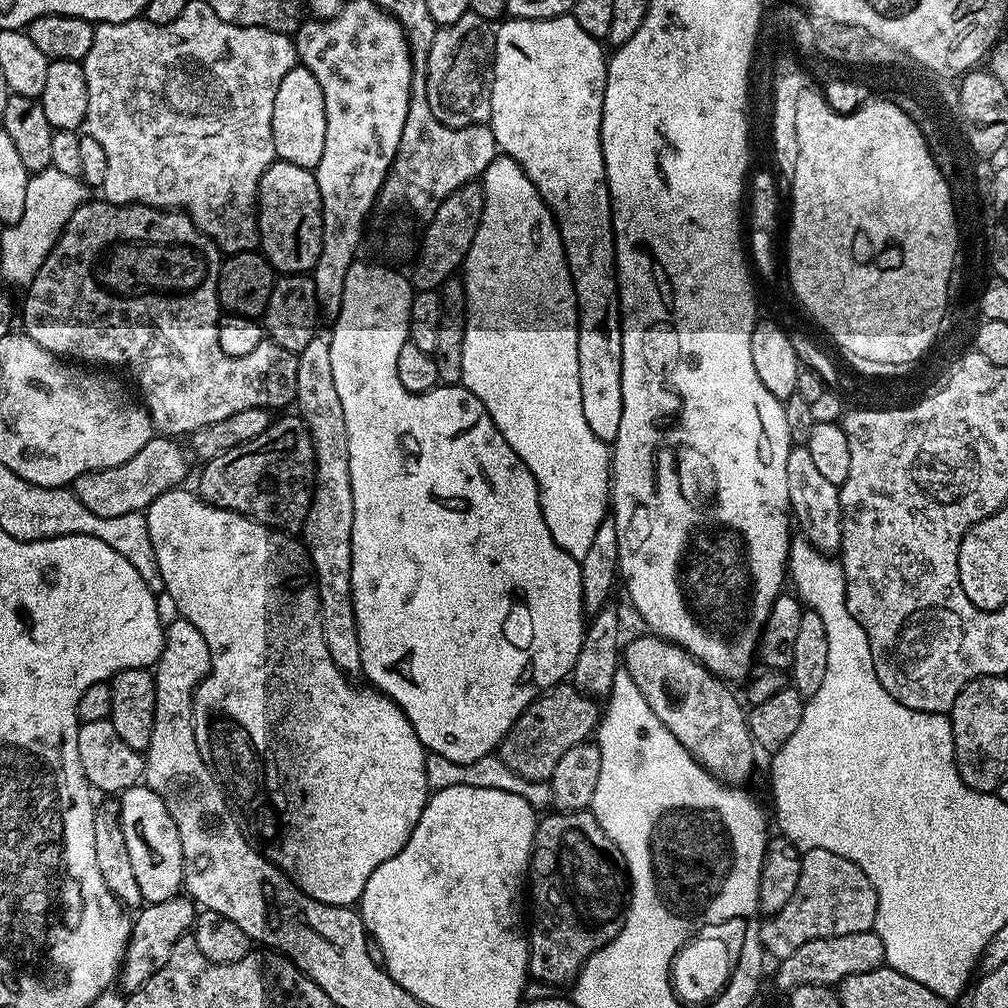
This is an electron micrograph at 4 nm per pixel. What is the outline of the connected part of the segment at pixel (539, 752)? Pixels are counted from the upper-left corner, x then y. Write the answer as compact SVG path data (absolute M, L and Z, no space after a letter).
M561 682L555 688L540 693L534 703L510 726L506 738L498 749L499 758L522 778L534 781L551 781L554 766L562 754L595 733L602 715L602 708L593 697L581 692L571 682Z

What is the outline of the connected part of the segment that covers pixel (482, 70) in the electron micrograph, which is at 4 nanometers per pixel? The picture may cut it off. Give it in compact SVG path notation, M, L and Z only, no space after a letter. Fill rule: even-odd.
M471 10L464 12L462 18L453 24L437 27L434 34L434 46L430 46L428 73L426 74L426 98L430 98L430 110L434 110L434 118L442 122L442 126L465 128L475 124L488 124L492 118L492 75L496 61L496 34L493 25L483 20Z

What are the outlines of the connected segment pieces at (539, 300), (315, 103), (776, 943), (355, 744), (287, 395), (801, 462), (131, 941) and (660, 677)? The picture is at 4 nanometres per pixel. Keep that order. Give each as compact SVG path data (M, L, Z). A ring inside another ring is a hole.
M500 154L497 155L490 166L486 166L482 177L484 189L484 213L480 219L478 230L474 234L474 242L470 246L462 265L462 279L464 282L464 294L466 297L466 327L464 329L464 345L462 346L462 384L472 391L486 406L490 418L494 418L494 426L510 442L514 454L522 458L522 462L534 474L536 484L540 487L540 505L542 514L546 518L546 526L550 526L550 534L554 542L562 550L566 550L575 560L580 561L590 550L590 542L594 542L594 533L598 526L610 512L610 481L612 479L612 457L610 448L605 441L599 440L586 426L586 414L582 414L582 386L578 382L578 330L580 316L576 312L576 295L572 289L572 275L568 269L568 261L564 258L564 247L560 241L560 231L556 229L556 217L546 206L546 202L538 194L534 182L514 162L514 158Z
M302 66L290 69L282 78L282 86L278 86L278 94L274 94L272 137L279 159L313 170L322 162L322 150L326 150L326 102L318 78Z
M810 850L800 857L802 874L798 874L798 886L790 897L790 902L782 906L776 915L767 917L760 926L760 943L769 957L776 956L777 961L785 960L798 946L810 942L814 938L830 938L842 934L858 934L870 932L876 927L876 911L878 910L878 894L862 874L862 870L854 862L842 858L838 854L830 854L830 850Z
M177 486L158 494L158 498L150 502L144 517L150 530L154 554L158 558L164 592L180 611L177 613L182 619L194 625L198 634L206 638L206 646L210 650L212 669L192 696L192 725L196 728L196 741L202 762L206 762L209 772L222 789L240 831L261 856L271 860L310 898L339 908L355 905L366 890L370 874L374 874L374 870L378 870L382 862L394 858L394 854L398 854L402 846L406 846L418 818L422 818L422 810L427 806L430 795L426 750L418 734L414 734L414 726L410 726L404 711L389 696L383 696L381 692L373 691L368 686L356 689L352 685L355 683L342 670L338 670L338 666L334 666L334 658L328 655L326 642L322 638L320 599L314 587L308 549L303 543L289 533L268 528L249 516L207 504L195 491L187 492L186 489L187 487Z
M103 198L89 199L88 203L78 210L74 210L70 222L66 222L55 246L42 262L38 274L26 285L25 292L28 293L24 296L23 335L38 342L38 346L42 346L42 350L53 352L56 356L67 358L72 362L97 360L100 364L113 364L116 368L125 368L136 379L136 384L140 387L138 396L142 401L142 407L148 411L153 429L161 436L187 437L202 426L210 426L210 422L222 422L222 418L230 418L230 414L238 414L238 410L250 410L251 408L277 410L276 408L284 408L287 404L289 407L296 399L296 387L298 386L297 353L286 350L277 344L265 342L254 346L254 350L250 350L250 354L231 356L226 354L226 350L222 350L222 346L218 346L222 309L216 287L220 277L221 263L222 252L216 241L199 231L195 222L182 211L149 208L147 204L109 204Z
M795 447L786 458L786 490L794 524L801 528L803 539L809 540L822 554L839 553L842 538L840 489L816 469L808 447Z
M184 894L166 898L166 902L144 904L132 920L132 937L128 939L124 963L120 965L119 987L124 987L125 993L131 994L137 988L141 988L155 972L162 970L162 966L170 962L170 954L174 951L176 943L183 936L189 935L190 929L196 923L197 915L197 905Z
M655 634L636 636L625 643L622 648L622 668L630 674L634 686L642 690L642 698L650 705L650 710L658 714L662 726L682 742L687 752L698 761L701 766L711 772L717 780L727 782L733 786L743 785L743 780L752 772L756 764L757 749L752 742L752 735L748 729L748 717L745 709L740 709L736 696L729 685L720 677L715 676L701 660L696 660L686 649L672 644Z

